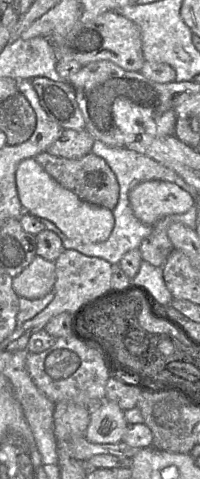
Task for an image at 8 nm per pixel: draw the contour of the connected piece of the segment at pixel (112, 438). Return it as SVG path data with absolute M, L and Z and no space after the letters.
M104 400L91 410L85 438L97 444L118 443L123 440L127 426L124 411L116 403Z

